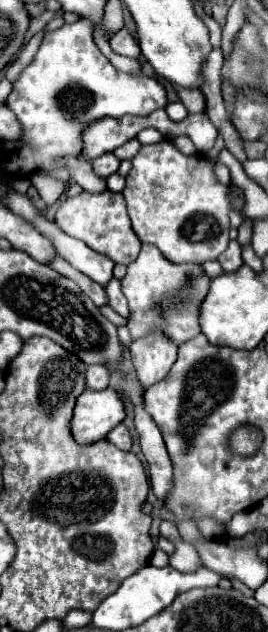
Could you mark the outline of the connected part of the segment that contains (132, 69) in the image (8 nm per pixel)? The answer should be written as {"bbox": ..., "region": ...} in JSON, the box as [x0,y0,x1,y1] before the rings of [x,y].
{"bbox":[94,36,141,74],"region":[[[94,36],[96,46],[102,50],[102,53],[110,60],[112,65],[117,69],[129,74],[139,74],[141,66],[137,59],[117,55],[112,51],[110,42],[102,36]]]}

